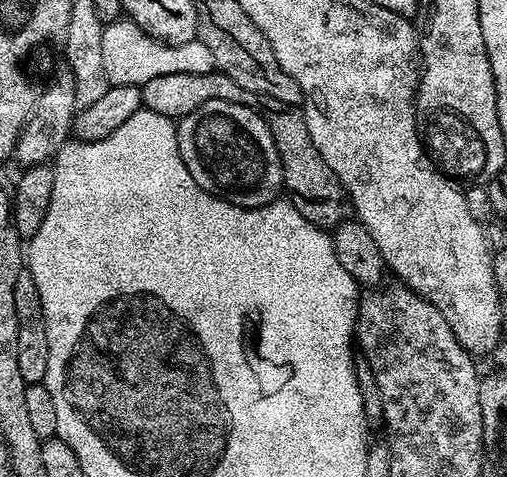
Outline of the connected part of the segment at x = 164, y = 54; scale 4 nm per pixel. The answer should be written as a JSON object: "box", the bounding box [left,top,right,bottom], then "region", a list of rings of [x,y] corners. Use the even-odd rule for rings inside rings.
{"box":[100,19,216,85],"region":[[[121,19],[112,21],[100,30],[102,35],[102,64],[106,67],[109,85],[145,85],[158,75],[202,75],[216,69],[210,47],[199,39],[181,45],[166,45],[143,33],[134,22]]]}

